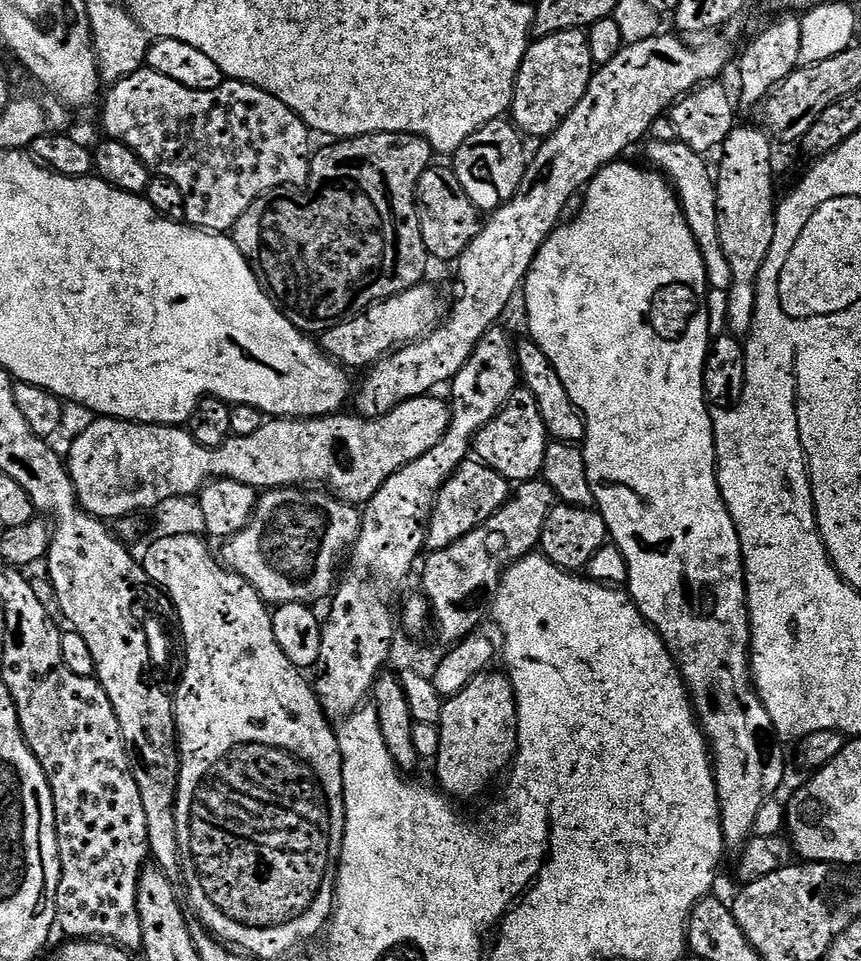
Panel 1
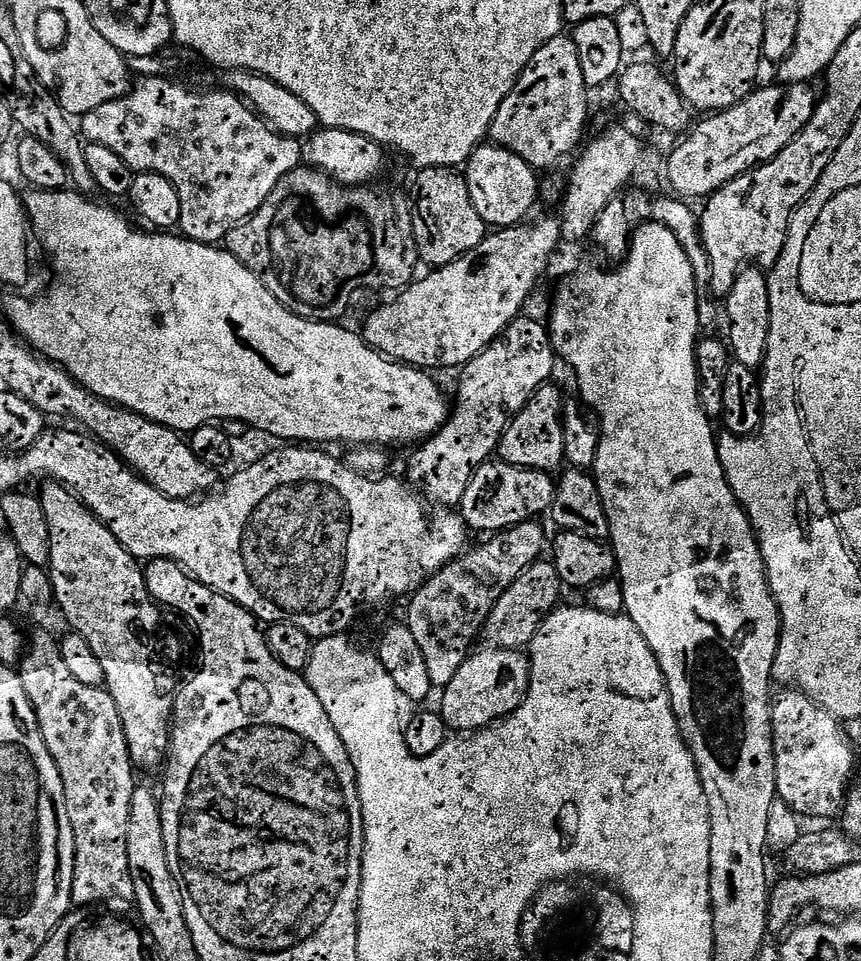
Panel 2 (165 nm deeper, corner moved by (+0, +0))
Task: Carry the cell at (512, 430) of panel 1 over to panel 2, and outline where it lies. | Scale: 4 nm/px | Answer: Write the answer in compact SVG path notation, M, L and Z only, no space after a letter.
M552 382L542 385L528 399L524 409L513 416L506 426L498 449L499 459L503 463L519 468L532 468L535 472L549 474L555 473L565 463L562 409L566 403L566 397L554 385L555 383Z

